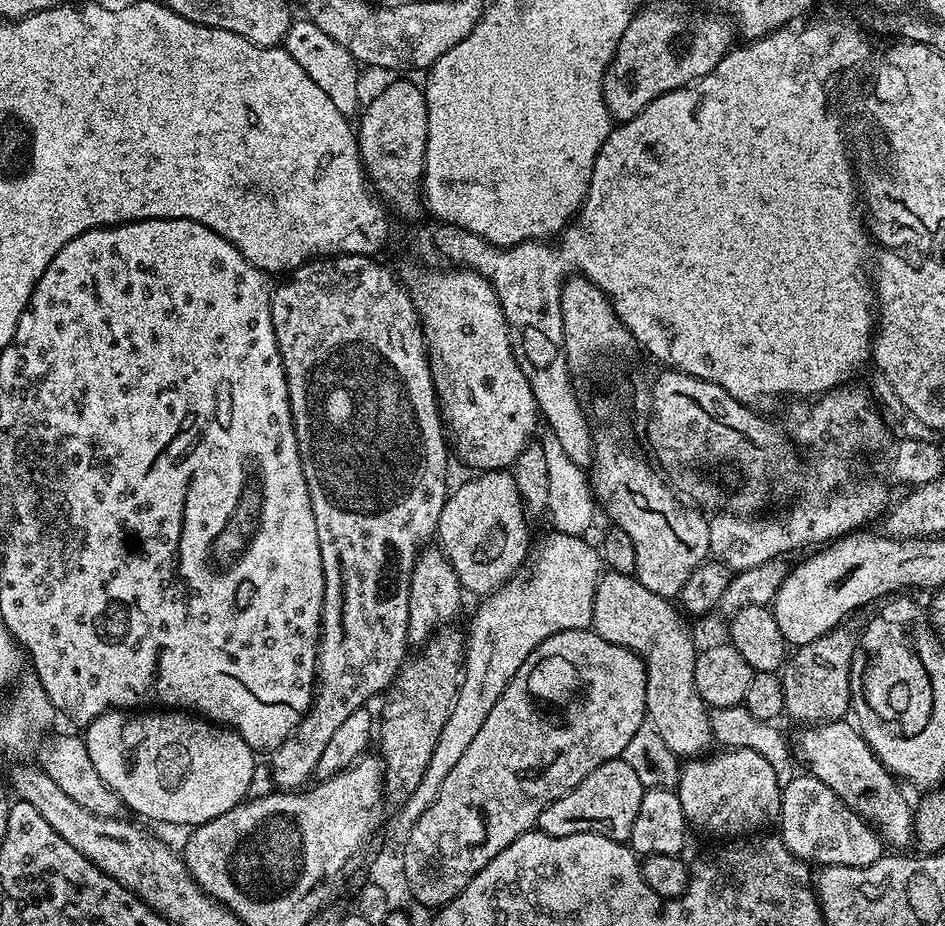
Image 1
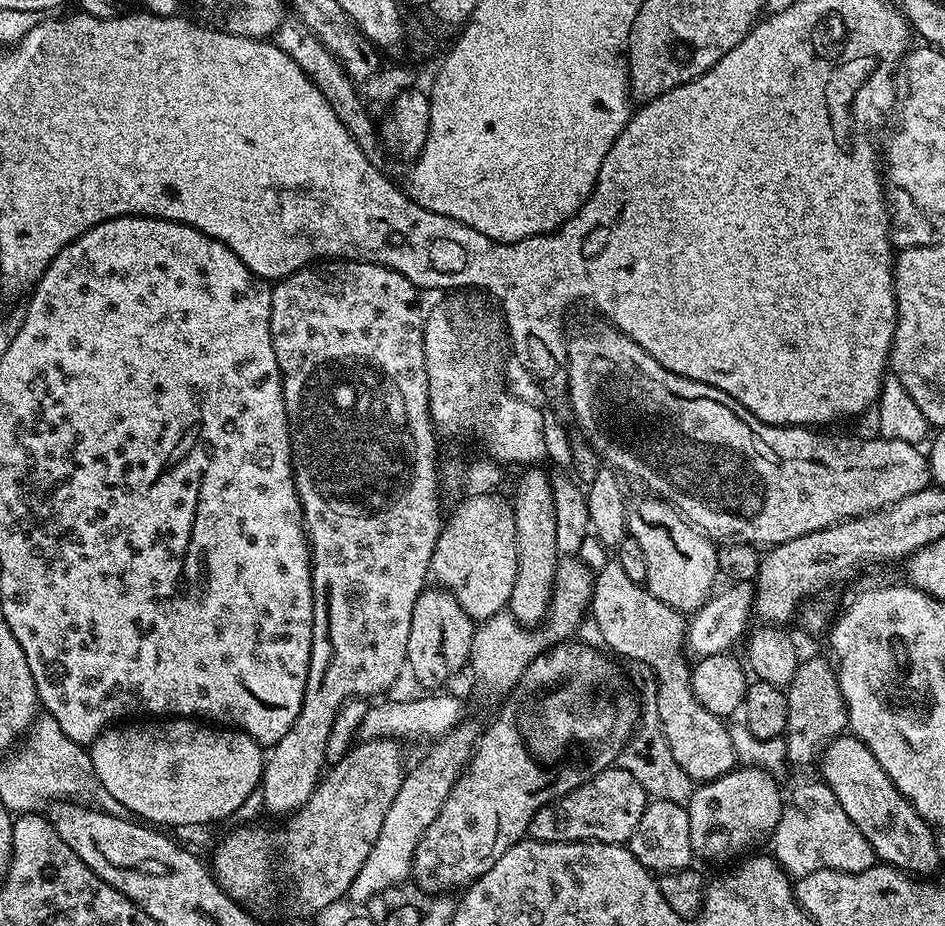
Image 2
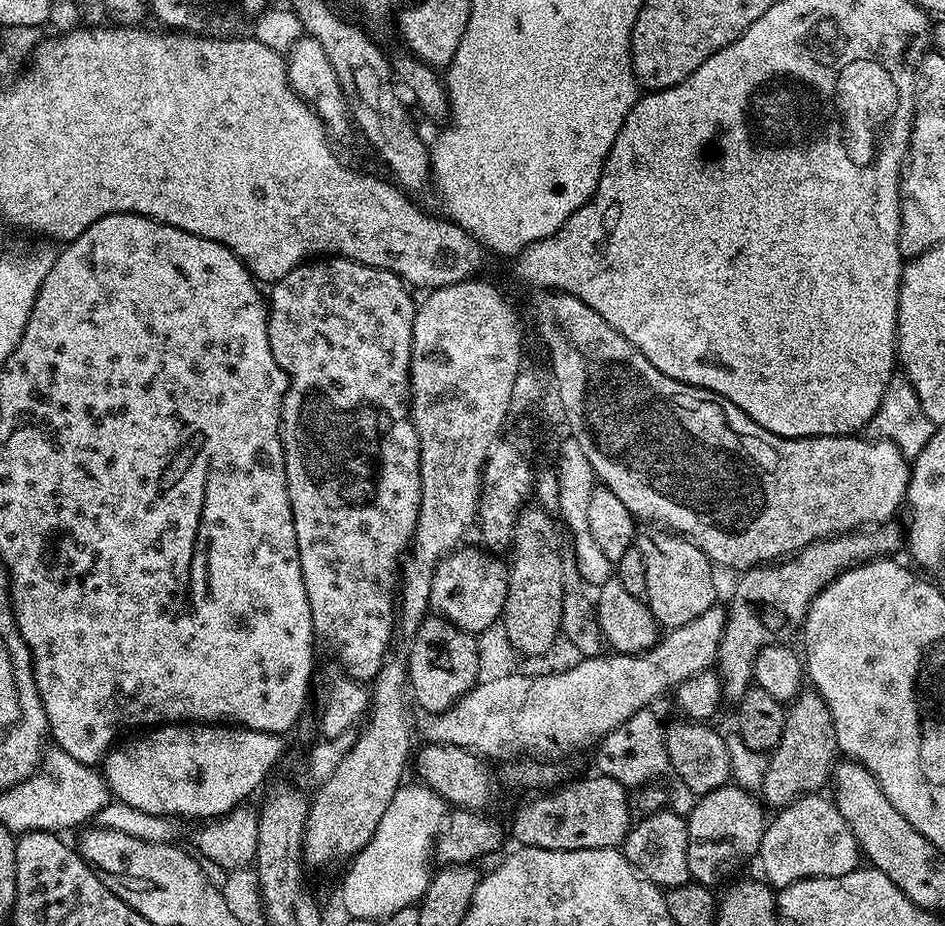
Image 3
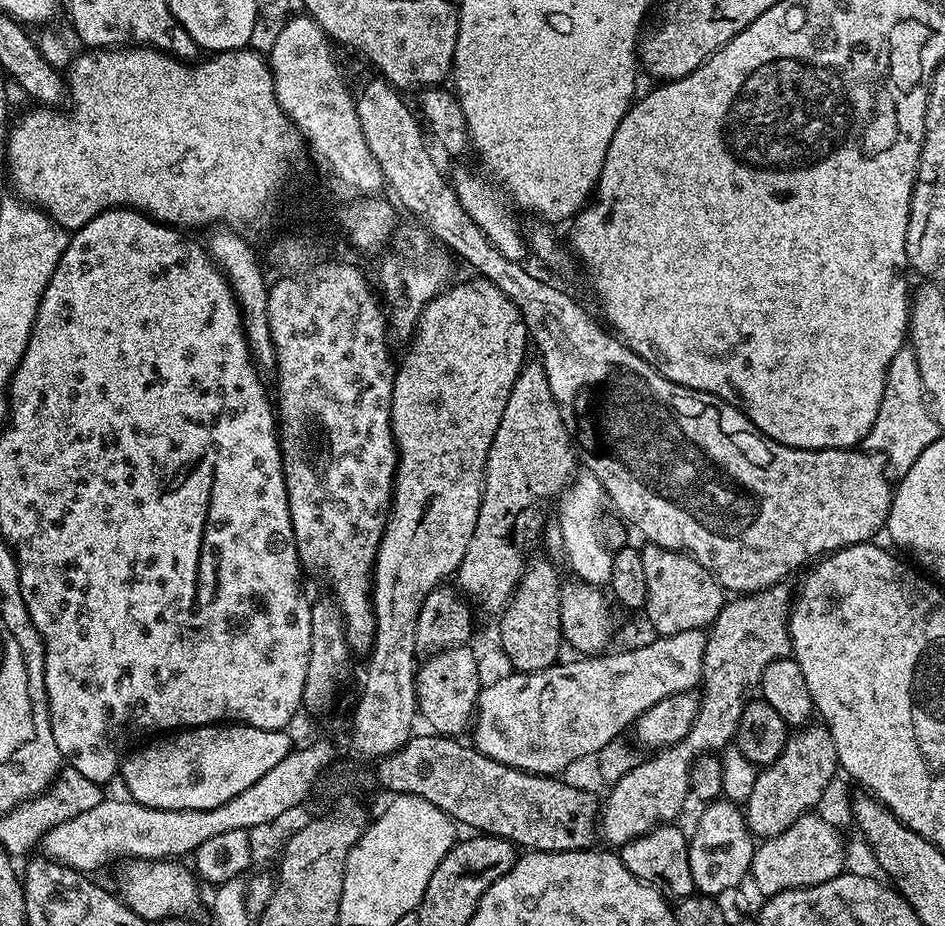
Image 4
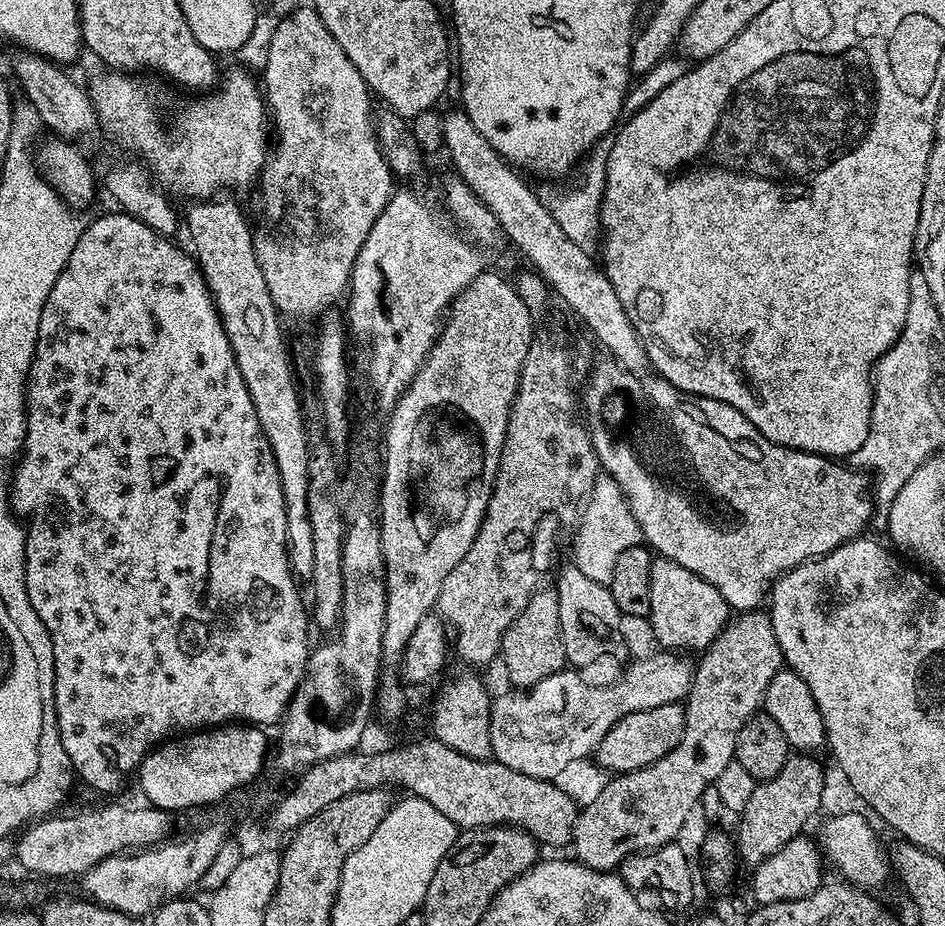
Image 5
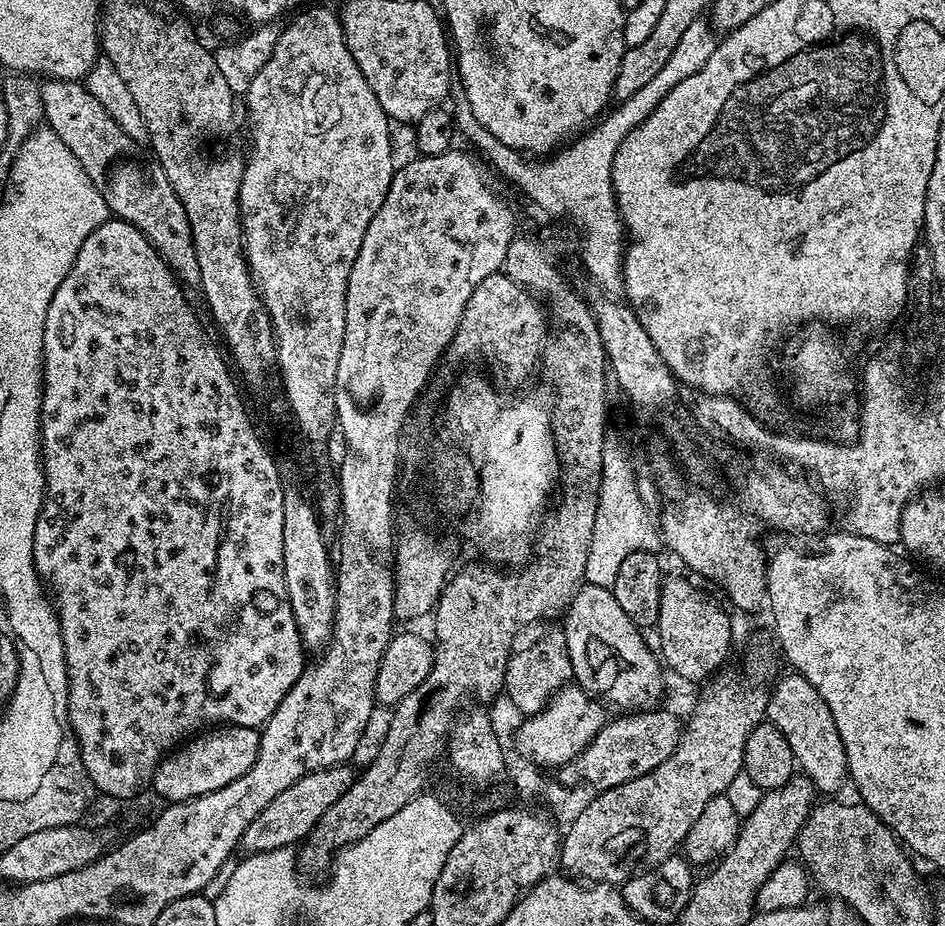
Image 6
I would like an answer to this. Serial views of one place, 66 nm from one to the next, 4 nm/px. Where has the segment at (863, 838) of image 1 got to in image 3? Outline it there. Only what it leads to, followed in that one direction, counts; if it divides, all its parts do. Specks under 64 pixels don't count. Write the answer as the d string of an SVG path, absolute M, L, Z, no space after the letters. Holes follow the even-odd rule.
M823 793L800 796L775 816L777 818L771 819L764 829L758 853L763 879L773 889L789 888L799 880L850 874L861 867L860 844L837 810L835 801L824 797Z

